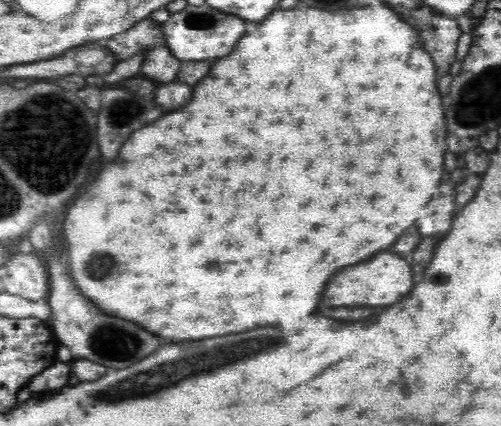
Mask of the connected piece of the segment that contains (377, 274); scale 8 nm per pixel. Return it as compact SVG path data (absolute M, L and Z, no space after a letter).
M380 253L380 257L372 257L368 265L356 265L356 269L344 269L344 273L336 273L332 281L328 281L328 289L324 289L324 297L320 307L362 307L362 305L392 305L404 299L406 293L414 287L414 277L410 263L400 255Z

